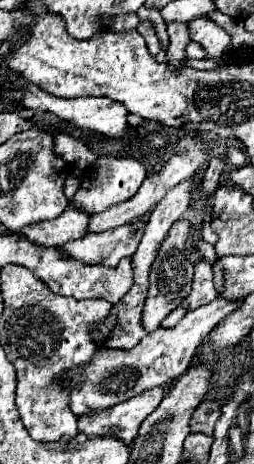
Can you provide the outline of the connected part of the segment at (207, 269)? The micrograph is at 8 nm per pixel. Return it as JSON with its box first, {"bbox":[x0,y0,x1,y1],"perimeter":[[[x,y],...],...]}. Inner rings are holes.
{"bbox":[185,259,217,309],"perimeter":[[[203,259],[195,265],[193,289],[191,289],[189,297],[185,299],[185,303],[189,305],[189,309],[197,309],[201,305],[207,305],[215,297],[217,297],[217,291],[213,287],[213,271],[211,271],[211,265]]]}

